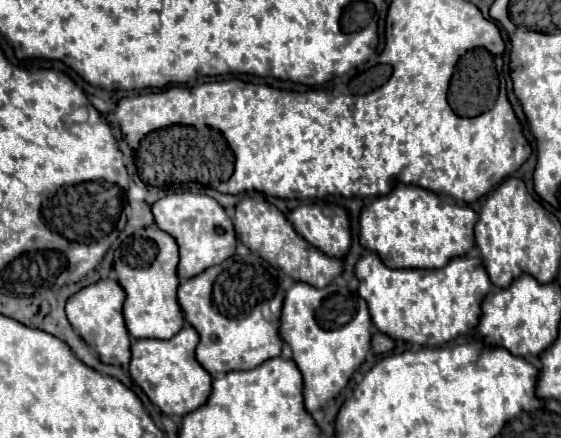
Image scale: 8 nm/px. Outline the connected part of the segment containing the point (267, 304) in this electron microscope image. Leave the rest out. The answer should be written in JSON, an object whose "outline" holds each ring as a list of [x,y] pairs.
{"outline":[[[235,254],[179,284],[177,298],[185,322],[199,334],[195,358],[211,376],[233,370],[251,370],[281,354],[283,342],[277,336],[277,328],[285,292],[279,284],[281,272],[257,254]]]}

